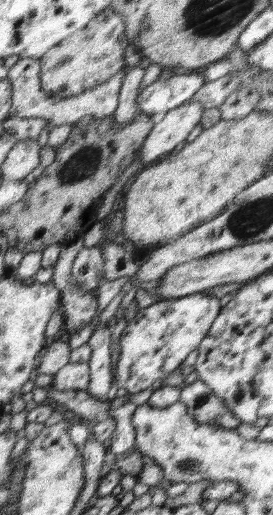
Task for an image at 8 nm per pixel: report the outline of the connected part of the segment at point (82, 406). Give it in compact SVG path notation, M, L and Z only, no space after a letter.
M53 386L49 387L47 394L48 403L55 401L62 404L69 410L71 416L83 418L84 422L101 422L111 417L109 410L111 410L112 406L110 402L93 398L88 390L67 390L67 392L61 392L61 390L57 390L57 387Z

